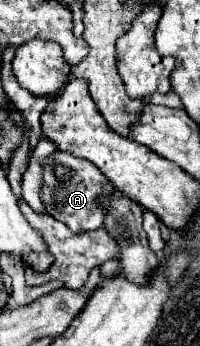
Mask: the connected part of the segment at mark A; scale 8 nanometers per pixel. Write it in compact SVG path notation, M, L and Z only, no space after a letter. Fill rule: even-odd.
M58 151L50 161L44 163L44 187L42 187L42 203L44 209L58 221L66 223L74 233L82 231L92 231L102 227L102 207L98 203L98 195L102 193L112 193L114 187L110 181L100 173L100 169L86 161L72 157L64 151Z

